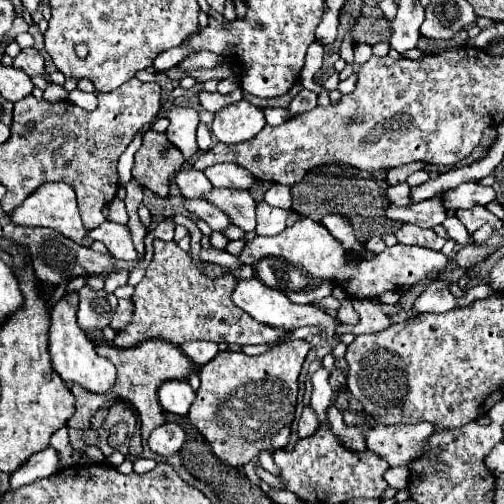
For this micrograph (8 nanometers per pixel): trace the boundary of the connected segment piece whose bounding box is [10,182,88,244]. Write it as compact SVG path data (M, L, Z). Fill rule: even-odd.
M50 182L50 184L44 184L42 188L38 188L34 194L30 194L12 214L10 214L12 222L14 224L20 224L20 226L46 226L46 228L52 228L56 232L60 232L62 236L74 240L76 244L82 244L82 240L86 238L88 230L84 228L82 220L80 220L80 212L78 212L78 206L76 206L76 194L74 190L64 184L64 182Z

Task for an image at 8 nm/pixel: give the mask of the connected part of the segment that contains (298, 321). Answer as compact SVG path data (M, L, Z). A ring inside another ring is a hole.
M250 278L250 280L236 280L236 286L232 290L232 302L242 308L244 312L248 312L254 320L268 324L268 326L282 326L288 330L296 330L302 326L320 326L324 330L324 338L334 336L334 328L340 324L336 318L328 316L326 312L310 306L310 304L292 304L278 288L270 288L266 284L262 284L258 278Z

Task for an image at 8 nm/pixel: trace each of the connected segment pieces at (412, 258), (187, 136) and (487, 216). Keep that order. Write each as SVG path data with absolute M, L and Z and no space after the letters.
M298 218L292 228L286 228L278 236L270 236L270 238L256 236L254 240L246 242L244 250L238 254L240 262L250 266L268 256L276 256L292 266L298 266L306 270L312 278L332 280L340 284L350 298L358 298L358 300L378 298L382 292L388 292L388 290L398 292L406 284L424 280L428 272L438 270L446 266L448 262L448 258L442 252L422 248L422 246L402 246L402 244L386 248L382 254L378 254L372 260L348 260L342 244L322 224L310 218Z
M174 106L168 112L170 126L166 130L166 136L170 142L182 152L186 160L190 160L196 152L196 126L198 126L198 112L192 106Z
M484 206L468 208L468 210L458 210L456 218L464 224L468 234L474 234L482 224L490 224L492 228L502 228L502 220L496 218L492 212L488 212Z

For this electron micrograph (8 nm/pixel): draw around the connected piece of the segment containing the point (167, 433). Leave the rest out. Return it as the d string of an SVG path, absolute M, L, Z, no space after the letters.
M162 424L150 434L148 446L154 454L170 456L182 448L184 440L186 440L186 434L178 424Z

